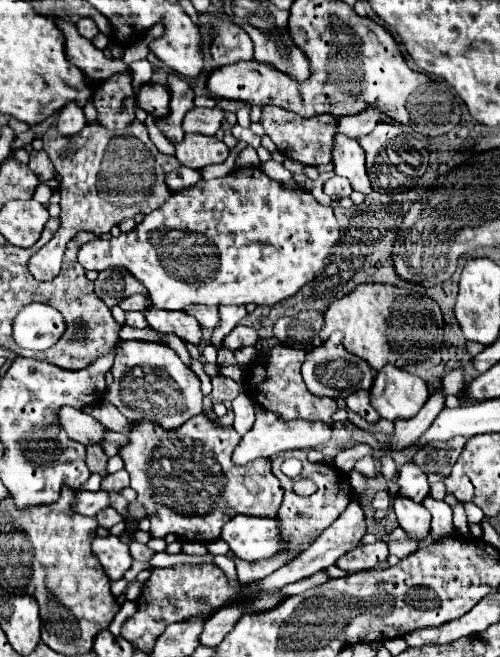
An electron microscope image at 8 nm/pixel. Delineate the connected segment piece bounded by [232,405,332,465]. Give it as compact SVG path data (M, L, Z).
M256 405L254 409L256 409L256 423L242 437L238 449L232 455L232 461L236 465L246 465L246 463L250 463L254 459L260 459L260 457L276 457L278 453L294 451L294 449L310 451L310 449L320 447L322 443L326 443L332 437L332 427L328 423L322 423L322 421L306 421L306 419L282 421L276 413L270 413L270 411L262 409L260 405Z

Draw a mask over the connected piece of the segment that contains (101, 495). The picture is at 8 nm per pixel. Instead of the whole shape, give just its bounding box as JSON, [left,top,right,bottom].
[72,491,108,517]

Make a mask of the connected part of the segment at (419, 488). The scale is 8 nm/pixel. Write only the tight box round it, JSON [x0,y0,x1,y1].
[398,465,428,503]

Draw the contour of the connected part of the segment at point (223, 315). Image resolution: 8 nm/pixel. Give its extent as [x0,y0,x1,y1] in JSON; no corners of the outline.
[210,305,246,349]

